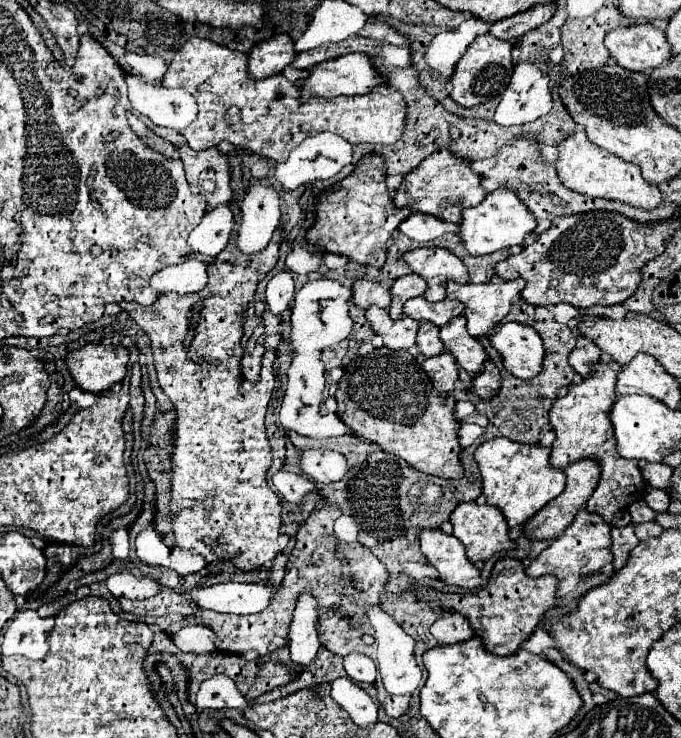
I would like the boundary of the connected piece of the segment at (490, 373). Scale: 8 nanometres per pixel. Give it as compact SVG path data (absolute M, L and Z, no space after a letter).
M487 361L483 371L473 379L473 385L471 385L471 391L477 393L481 399L491 399L499 393L501 389L501 375L499 375L499 369L493 361Z

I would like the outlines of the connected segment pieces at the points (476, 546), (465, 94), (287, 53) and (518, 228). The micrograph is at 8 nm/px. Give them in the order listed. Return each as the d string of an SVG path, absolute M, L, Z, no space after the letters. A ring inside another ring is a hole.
M461 503L455 507L451 513L451 523L453 523L453 535L465 545L467 557L477 563L477 561L487 561L491 555L507 549L515 549L515 541L509 539L509 525L499 513L499 509L491 505L479 505L479 503Z
M491 33L475 37L475 41L469 45L467 53L461 57L461 61L455 67L455 73L451 77L449 97L461 107L473 107L493 99L503 87L507 87L507 81L511 79L511 73L513 73L511 49L513 49L511 41L497 39Z
M287 33L273 35L267 41L257 43L249 51L249 73L257 79L281 73L295 59L293 39Z
M497 189L487 195L485 201L481 201L477 207L463 209L463 221L461 221L461 239L471 255L485 255L495 253L505 247L521 245L525 235L529 235L537 227L533 213L527 209L527 205L519 199L519 195L511 189Z

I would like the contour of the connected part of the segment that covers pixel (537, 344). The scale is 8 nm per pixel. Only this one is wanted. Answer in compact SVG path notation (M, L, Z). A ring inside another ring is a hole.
M505 323L497 327L491 337L491 345L501 353L507 371L519 379L535 377L543 367L543 341L539 333L521 323Z

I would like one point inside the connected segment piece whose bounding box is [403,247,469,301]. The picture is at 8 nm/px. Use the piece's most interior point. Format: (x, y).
(438, 266)

